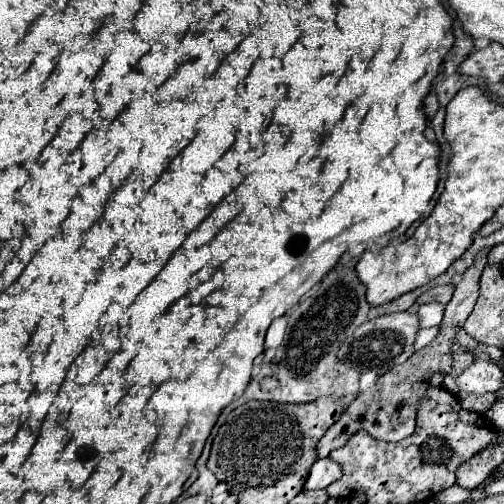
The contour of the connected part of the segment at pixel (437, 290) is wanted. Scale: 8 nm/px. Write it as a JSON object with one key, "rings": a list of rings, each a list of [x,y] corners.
{"rings":[[[441,285],[441,287],[433,287],[429,291],[425,291],[419,299],[417,299],[417,305],[423,305],[423,303],[443,303],[447,305],[451,301],[451,295],[453,295],[453,289],[451,285]]]}

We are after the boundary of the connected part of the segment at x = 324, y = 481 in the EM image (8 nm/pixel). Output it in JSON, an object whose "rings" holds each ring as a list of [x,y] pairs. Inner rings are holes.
{"rings":[[[319,459],[313,463],[313,467],[309,469],[309,477],[303,485],[305,491],[311,491],[311,489],[325,489],[329,487],[335,479],[339,479],[341,475],[341,469],[337,463],[333,463],[331,459]]]}

